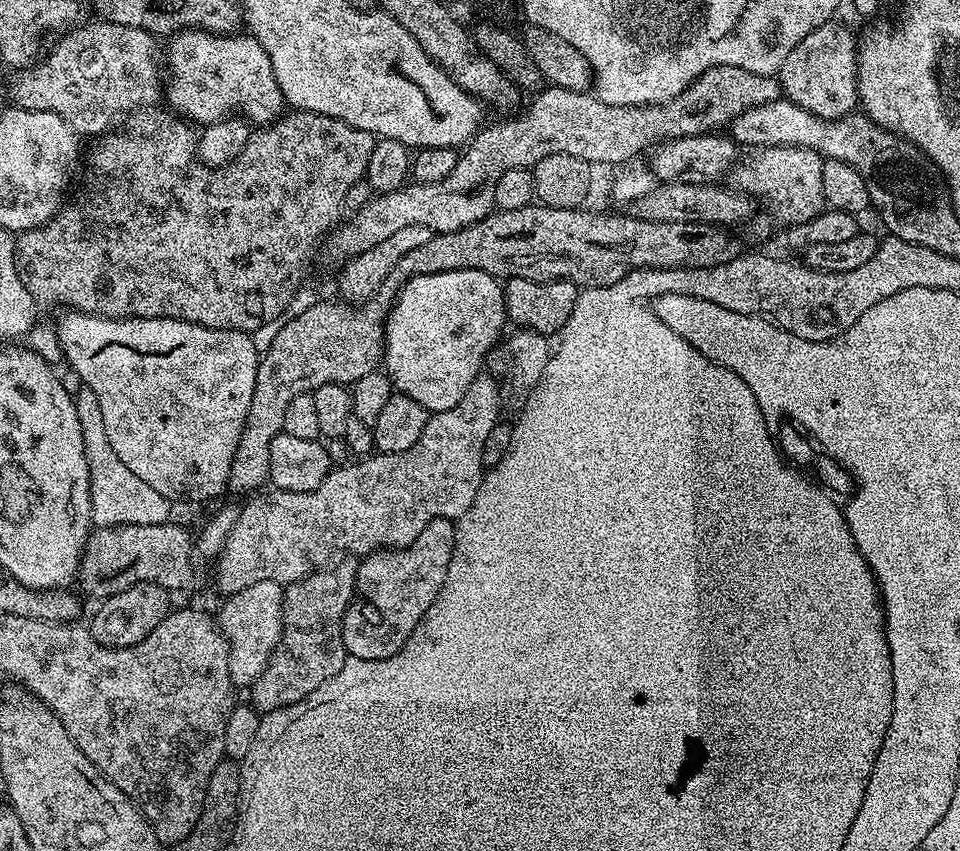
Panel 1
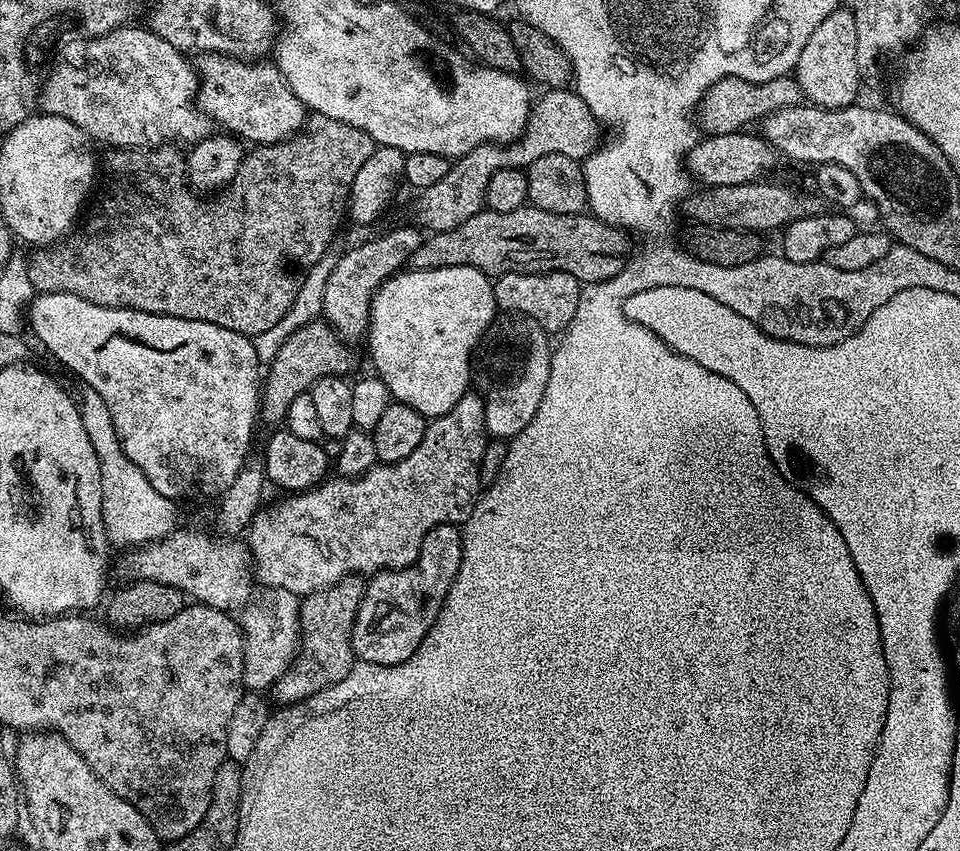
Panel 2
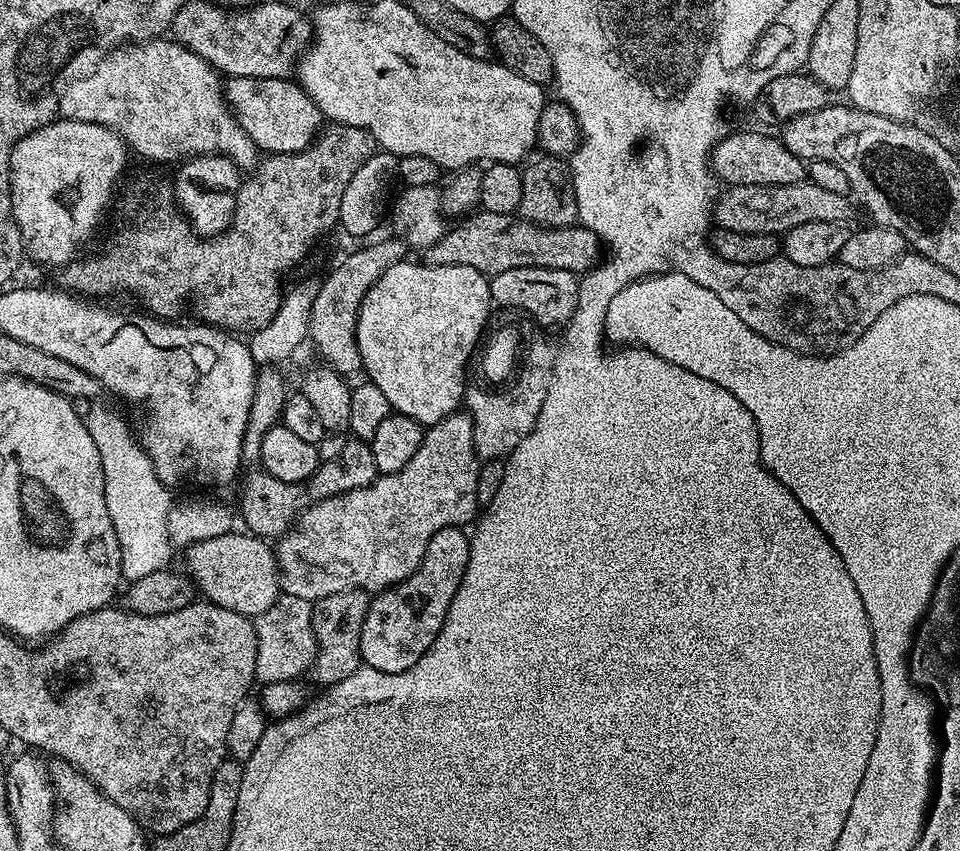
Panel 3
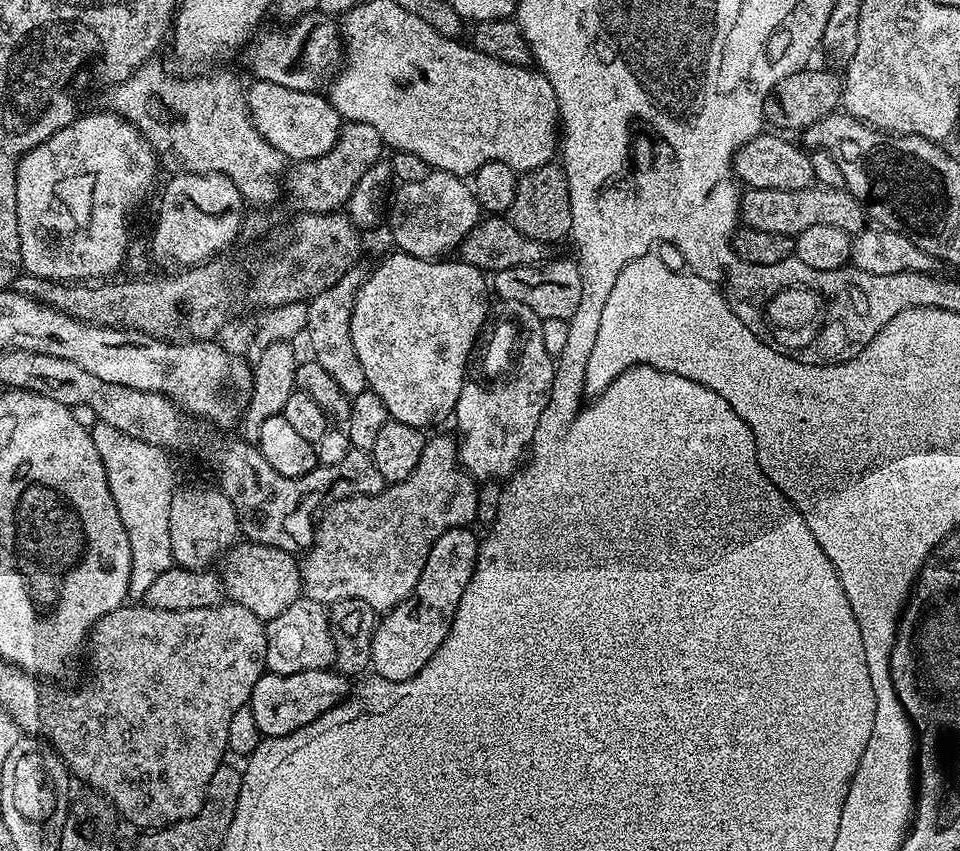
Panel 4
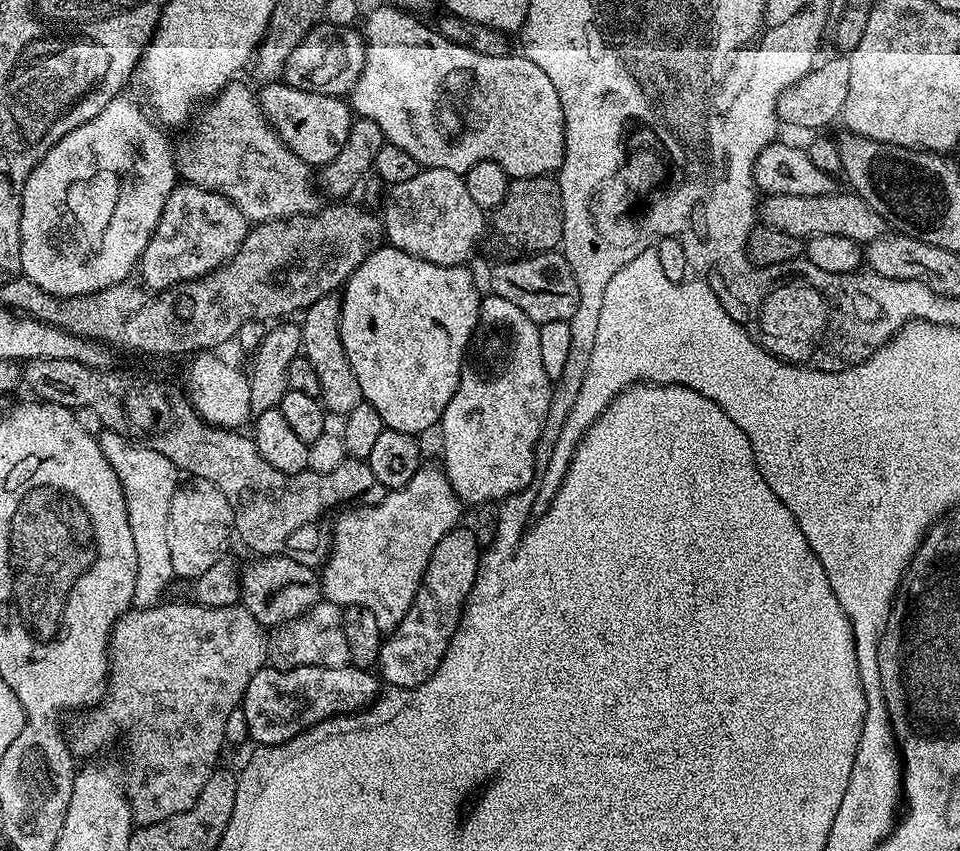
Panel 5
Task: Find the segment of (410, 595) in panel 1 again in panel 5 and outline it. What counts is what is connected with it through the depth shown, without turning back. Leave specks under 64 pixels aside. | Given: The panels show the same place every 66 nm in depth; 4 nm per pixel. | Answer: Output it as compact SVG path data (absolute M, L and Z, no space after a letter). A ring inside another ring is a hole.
M457 526L434 546L424 580L415 594L410 610L395 630L381 641L378 670L393 689L413 688L433 676L441 664L454 630L464 614L464 600L472 592L480 569L482 545L468 526Z

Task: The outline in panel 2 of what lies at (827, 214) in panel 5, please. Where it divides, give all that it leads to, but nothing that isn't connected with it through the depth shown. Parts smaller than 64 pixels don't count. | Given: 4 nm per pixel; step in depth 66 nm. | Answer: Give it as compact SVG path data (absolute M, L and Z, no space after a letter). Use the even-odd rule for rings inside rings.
M753 182L738 186L701 187L693 191L688 199L683 201L682 212L692 219L693 225L705 224L726 230L742 230L743 232L758 232L769 234L777 228L783 229L798 218L806 218L818 214L822 210L822 200L811 191L799 192L796 188L783 188L780 184L764 184L768 182Z

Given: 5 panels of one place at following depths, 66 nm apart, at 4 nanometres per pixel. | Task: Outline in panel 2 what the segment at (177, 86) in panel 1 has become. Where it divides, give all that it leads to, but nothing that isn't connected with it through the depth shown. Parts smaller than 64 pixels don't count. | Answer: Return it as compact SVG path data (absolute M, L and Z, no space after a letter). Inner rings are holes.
M216 52L197 55L194 60L200 89L196 102L213 125L235 134L252 146L277 144L301 131L306 119L303 102L290 90L286 78L272 62L236 60L233 56L220 56Z

